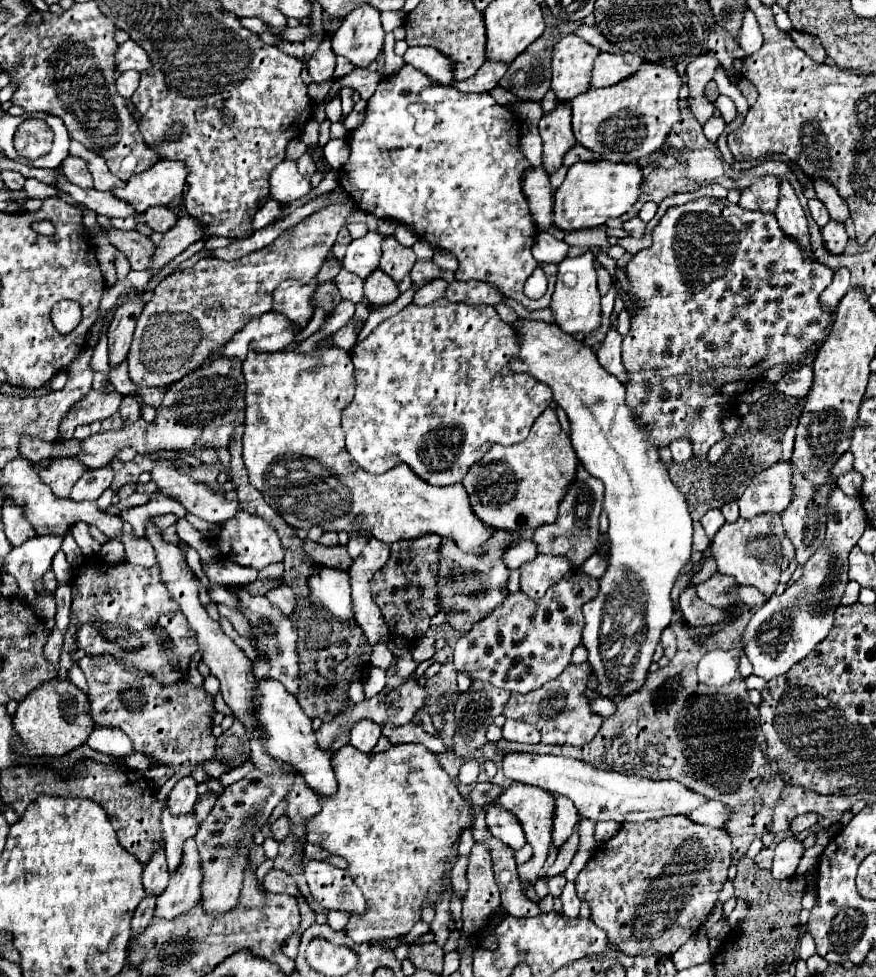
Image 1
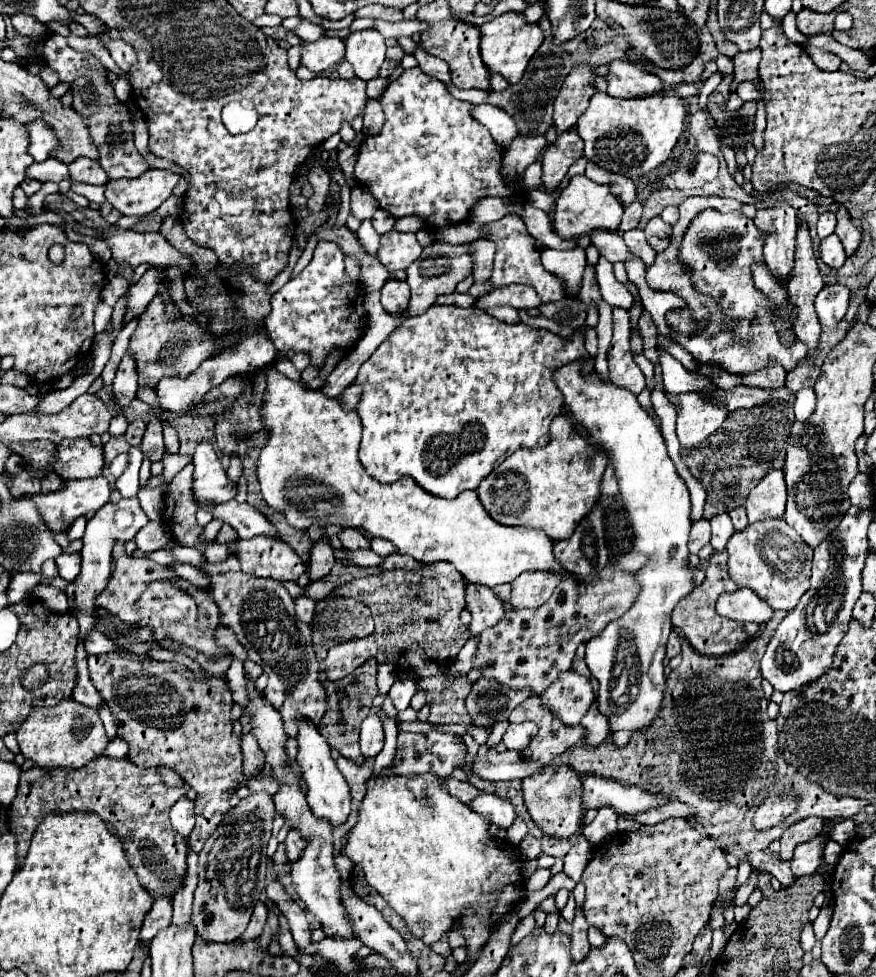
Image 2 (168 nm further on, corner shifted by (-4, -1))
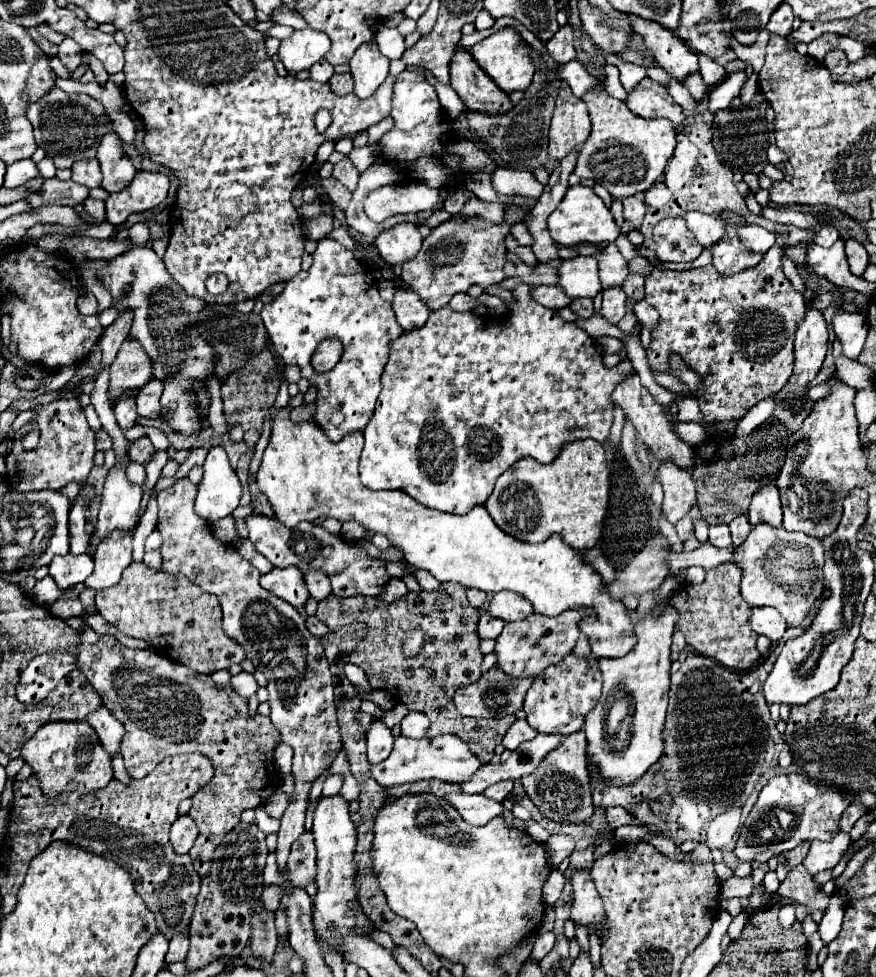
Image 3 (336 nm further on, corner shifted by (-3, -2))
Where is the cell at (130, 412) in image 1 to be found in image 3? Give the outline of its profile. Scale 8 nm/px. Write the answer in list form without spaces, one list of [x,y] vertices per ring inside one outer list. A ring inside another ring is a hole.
[[[142,437],[142,439],[134,441],[134,443],[130,443],[130,447],[128,447],[128,457],[130,457],[130,461],[134,461],[134,463],[146,465],[146,463],[152,459],[154,451],[156,451],[156,449],[154,449],[154,445],[150,443],[150,439],[148,439],[148,437]]]

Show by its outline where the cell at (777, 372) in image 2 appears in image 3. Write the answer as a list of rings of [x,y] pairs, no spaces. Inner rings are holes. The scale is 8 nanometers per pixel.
[[[778,235],[776,245],[764,255],[764,261],[752,269],[744,269],[734,275],[720,275],[716,267],[708,265],[692,271],[670,271],[654,267],[646,277],[646,301],[660,313],[658,325],[652,331],[648,353],[648,365],[652,371],[670,373],[670,357],[680,355],[688,369],[698,373],[702,389],[698,391],[698,405],[702,421],[706,423],[730,423],[742,419],[750,407],[762,399],[778,393],[792,375],[794,363],[794,333],[806,313],[806,299],[792,287],[782,271],[782,255],[786,249],[786,237]]]

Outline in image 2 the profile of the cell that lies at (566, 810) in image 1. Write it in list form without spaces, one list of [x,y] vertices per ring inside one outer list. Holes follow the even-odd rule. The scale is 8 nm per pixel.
[[[579,832],[575,836],[575,844],[571,846],[571,850],[563,858],[563,872],[567,876],[571,876],[575,882],[579,882],[579,878],[581,878],[581,874],[583,874],[589,858],[591,858],[589,850],[591,850],[591,844],[583,836],[583,832]]]

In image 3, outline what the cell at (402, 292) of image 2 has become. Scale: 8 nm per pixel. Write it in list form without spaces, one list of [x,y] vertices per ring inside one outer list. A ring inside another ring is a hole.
[[[398,289],[392,301],[392,307],[396,311],[396,319],[404,331],[412,331],[418,327],[424,327],[430,315],[428,305],[410,289]]]

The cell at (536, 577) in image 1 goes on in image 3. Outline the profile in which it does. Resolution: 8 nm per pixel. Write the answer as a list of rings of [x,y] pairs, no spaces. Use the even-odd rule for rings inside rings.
[[[500,591],[490,597],[488,613],[502,621],[522,621],[532,613],[532,605],[520,595],[514,595],[510,591]]]

